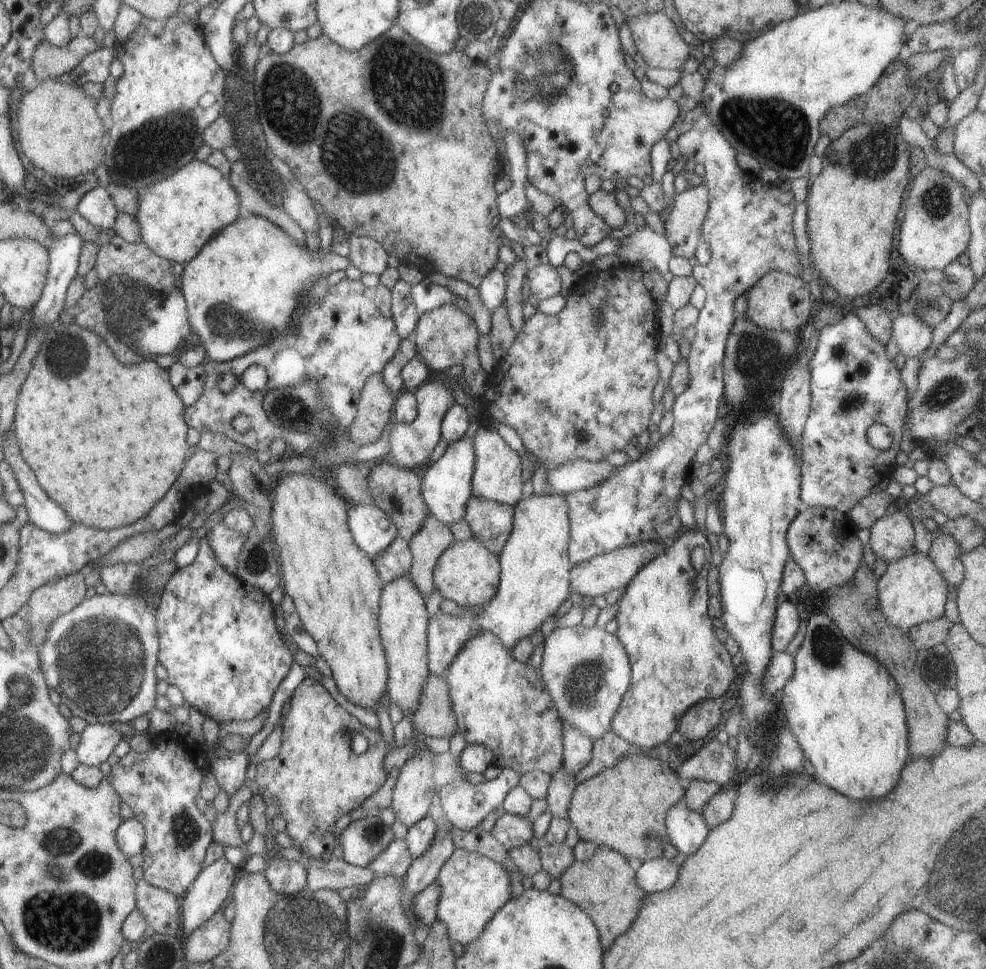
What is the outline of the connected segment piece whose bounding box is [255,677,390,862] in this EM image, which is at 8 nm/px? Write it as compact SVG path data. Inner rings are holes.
M306 677L294 690L294 694L291 696L290 710L288 710L286 718L283 721L283 731L281 735L281 747L278 752L278 756L274 759L260 760L257 764L257 770L255 775L255 780L258 784L259 792L264 799L266 804L269 804L273 801L278 801L278 814L284 818L287 824L286 832L288 837L294 840L293 846L300 848L302 850L302 859L301 861L307 862L307 858L314 858L315 860L330 860L333 856L332 851L334 850L333 846L339 843L338 837L334 836L335 827L337 831L340 830L340 826L349 819L349 813L353 810L356 810L362 804L366 804L367 799L376 794L384 782L386 782L387 772L385 770L384 759L390 749L388 742L385 741L382 732L376 732L372 728L368 728L365 724L362 724L362 721L358 720L357 716L350 714L345 708L342 708L340 704L330 696L326 687L314 678ZM354 732L360 732L368 740L368 749L362 754L356 754L352 747L350 746L351 737Z

